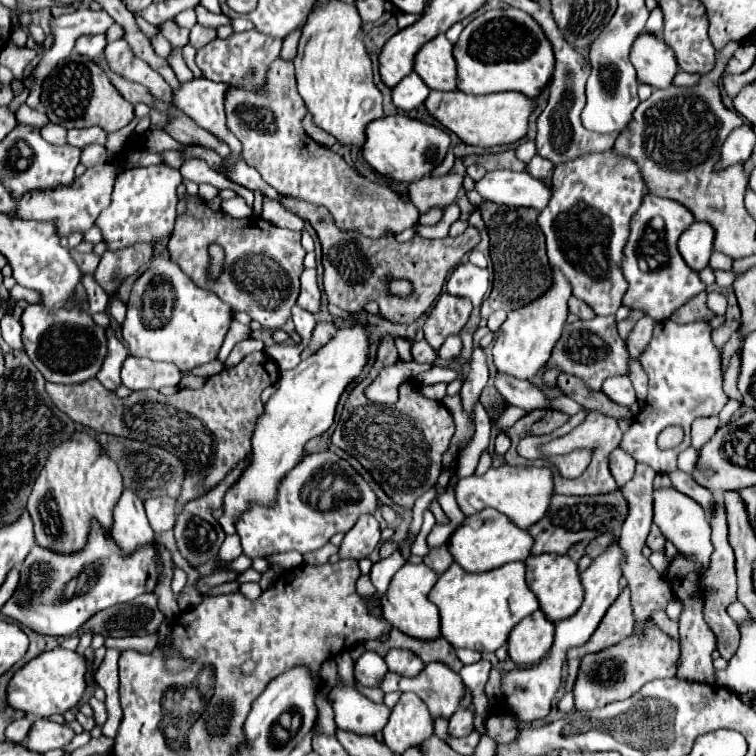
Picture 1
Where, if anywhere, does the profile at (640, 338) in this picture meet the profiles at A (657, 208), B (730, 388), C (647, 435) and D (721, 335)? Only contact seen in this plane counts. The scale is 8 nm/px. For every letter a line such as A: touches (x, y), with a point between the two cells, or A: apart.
A: touches (649, 317)
B: apart
C: touches (648, 343)
D: apart

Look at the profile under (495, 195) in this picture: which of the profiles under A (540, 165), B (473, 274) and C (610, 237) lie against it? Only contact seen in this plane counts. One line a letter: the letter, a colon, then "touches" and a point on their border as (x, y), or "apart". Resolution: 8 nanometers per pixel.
A: touches (533, 176)
B: apart
C: touches (549, 198)

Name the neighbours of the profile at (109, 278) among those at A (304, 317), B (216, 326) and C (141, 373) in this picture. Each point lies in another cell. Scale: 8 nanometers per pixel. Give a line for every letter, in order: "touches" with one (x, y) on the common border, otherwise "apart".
A: apart
B: touches (149, 262)
C: apart

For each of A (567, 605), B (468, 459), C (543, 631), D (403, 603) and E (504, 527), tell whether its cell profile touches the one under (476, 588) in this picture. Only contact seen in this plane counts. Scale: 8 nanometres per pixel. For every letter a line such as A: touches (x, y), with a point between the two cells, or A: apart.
A: touches (529, 587)
B: apart
C: touches (517, 623)
D: touches (436, 605)
E: touches (488, 569)

